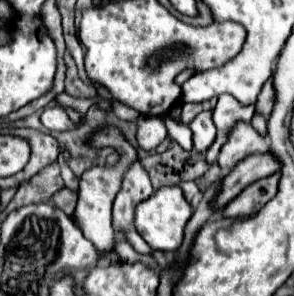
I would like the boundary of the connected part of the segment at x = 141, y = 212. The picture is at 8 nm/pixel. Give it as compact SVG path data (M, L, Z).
M164 186L160 190L156 190L148 200L140 202L136 208L136 220L134 226L138 230L138 234L154 248L166 254L172 254L174 250L178 250L178 246L182 244L184 238L184 226L190 220L192 214L192 206L188 204L188 200L184 198L184 192L180 186Z

